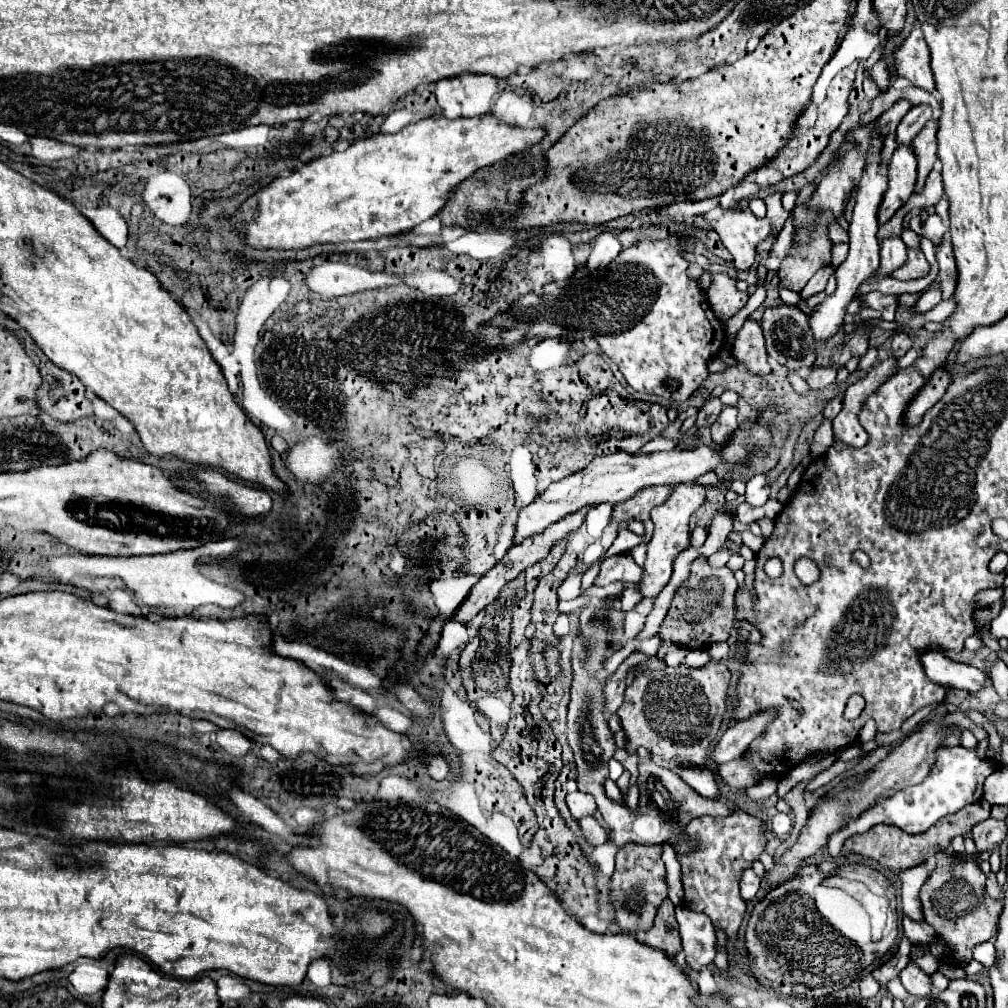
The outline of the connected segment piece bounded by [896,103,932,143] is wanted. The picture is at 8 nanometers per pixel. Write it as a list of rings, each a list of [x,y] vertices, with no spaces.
[[[920,103],[920,105],[914,105],[906,115],[904,119],[900,121],[898,129],[896,129],[896,141],[898,143],[912,143],[912,137],[918,135],[920,127],[924,125],[926,119],[932,117],[932,107],[928,103]]]

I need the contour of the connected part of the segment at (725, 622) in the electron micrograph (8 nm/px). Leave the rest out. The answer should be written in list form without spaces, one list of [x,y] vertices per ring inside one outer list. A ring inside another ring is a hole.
[[[698,557],[696,561],[692,561],[690,575],[676,589],[668,615],[664,617],[662,625],[666,625],[666,629],[660,631],[662,639],[666,637],[666,643],[676,643],[676,645],[690,647],[690,649],[706,647],[716,641],[726,641],[730,637],[734,617],[736,617],[736,609],[734,609],[736,589],[738,589],[738,583],[734,579],[734,573],[728,567],[714,569],[708,565],[706,557]],[[686,619],[700,619],[700,623],[704,621],[704,627],[700,625],[698,631],[694,631],[694,623],[686,621]]]

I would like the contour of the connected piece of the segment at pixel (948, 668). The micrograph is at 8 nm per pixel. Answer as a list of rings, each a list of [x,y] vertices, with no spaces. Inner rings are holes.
[[[928,651],[922,655],[922,663],[926,669],[926,675],[932,677],[934,683],[944,687],[956,687],[970,693],[976,693],[982,689],[988,675],[972,665],[962,665],[952,659],[948,659],[940,651]]]

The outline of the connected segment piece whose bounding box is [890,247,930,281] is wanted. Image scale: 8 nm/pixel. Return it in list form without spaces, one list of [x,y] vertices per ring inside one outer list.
[[[908,247],[908,259],[902,267],[898,267],[896,271],[890,273],[890,277],[900,279],[900,281],[910,281],[910,279],[920,279],[926,277],[930,273],[930,263],[926,261],[922,249],[914,249]]]

